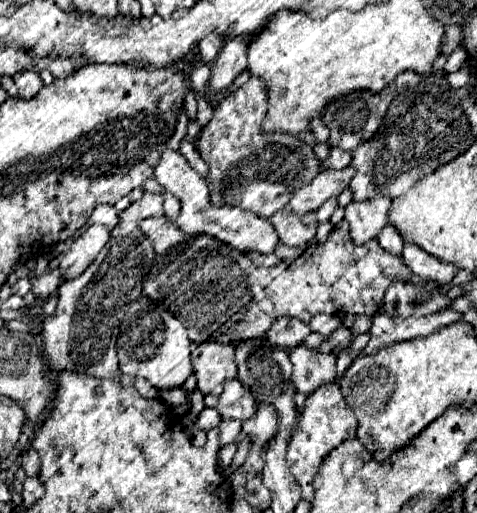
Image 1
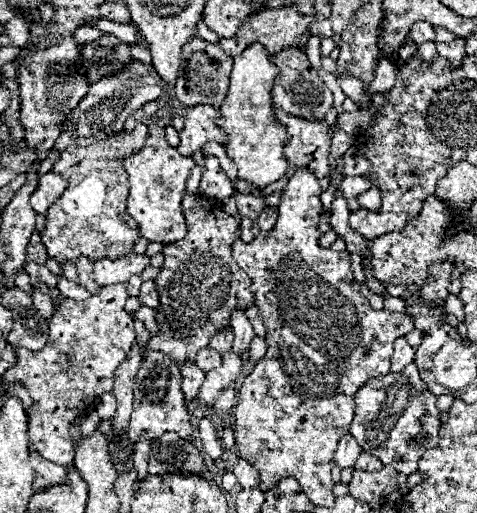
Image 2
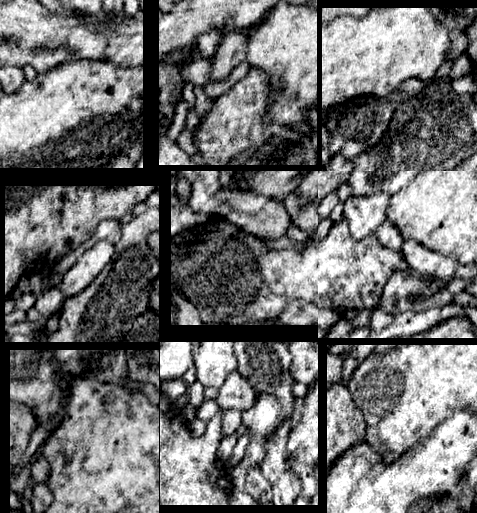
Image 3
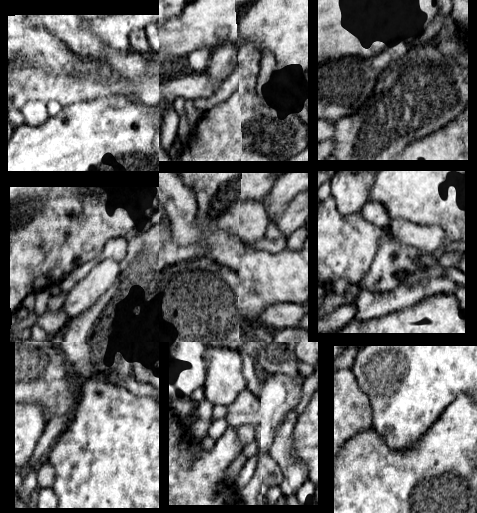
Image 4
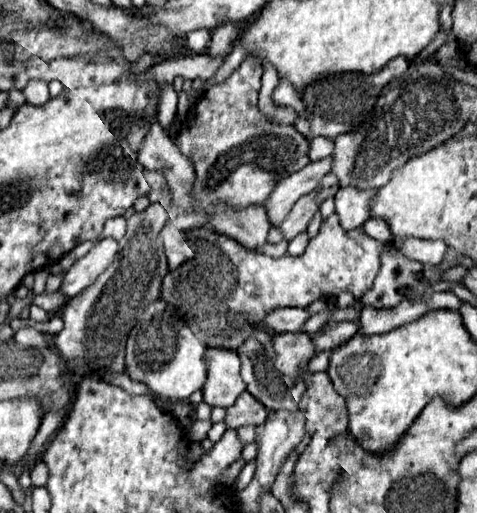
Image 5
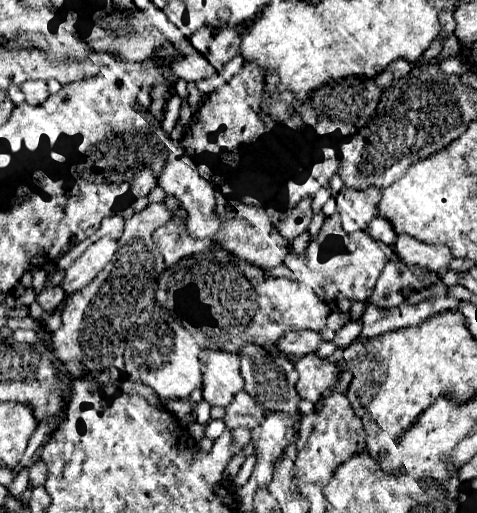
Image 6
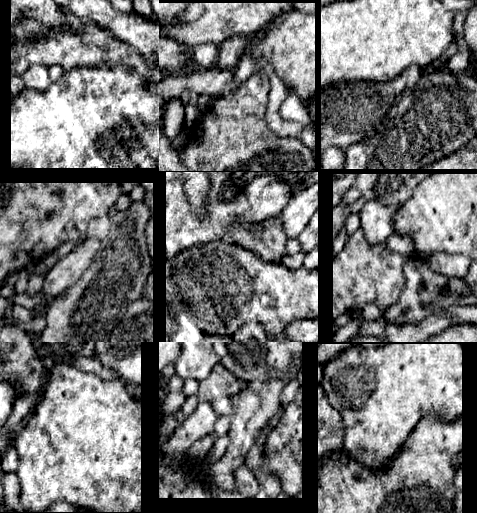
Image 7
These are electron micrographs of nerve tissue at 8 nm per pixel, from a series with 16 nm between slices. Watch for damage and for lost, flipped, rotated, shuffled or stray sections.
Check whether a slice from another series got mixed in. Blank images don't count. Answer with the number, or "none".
2

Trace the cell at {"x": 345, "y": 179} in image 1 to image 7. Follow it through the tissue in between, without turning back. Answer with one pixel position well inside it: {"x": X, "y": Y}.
{"x": 304, "y": 204}

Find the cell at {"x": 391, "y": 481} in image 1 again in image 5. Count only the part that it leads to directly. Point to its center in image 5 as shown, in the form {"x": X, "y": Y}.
{"x": 411, "y": 495}

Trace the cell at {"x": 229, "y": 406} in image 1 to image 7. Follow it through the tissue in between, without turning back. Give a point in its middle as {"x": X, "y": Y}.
{"x": 222, "y": 383}

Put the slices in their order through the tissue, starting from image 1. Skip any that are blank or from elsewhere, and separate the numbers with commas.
1, 3, 6, 4, 5, 7

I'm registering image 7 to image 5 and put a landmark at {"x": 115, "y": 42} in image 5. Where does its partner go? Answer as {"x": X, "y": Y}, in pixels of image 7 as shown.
{"x": 136, "y": 50}

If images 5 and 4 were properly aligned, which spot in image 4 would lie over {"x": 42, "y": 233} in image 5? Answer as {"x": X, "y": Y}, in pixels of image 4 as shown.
{"x": 43, "y": 254}

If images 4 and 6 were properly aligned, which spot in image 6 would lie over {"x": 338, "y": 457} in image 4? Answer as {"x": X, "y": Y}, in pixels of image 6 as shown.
{"x": 332, "y": 482}

